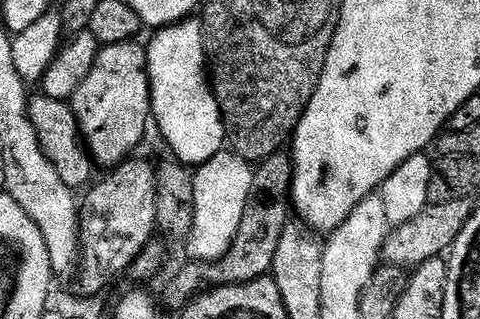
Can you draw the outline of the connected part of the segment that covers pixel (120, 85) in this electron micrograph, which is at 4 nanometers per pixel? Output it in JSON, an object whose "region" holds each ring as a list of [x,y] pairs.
{"region":[[[129,40],[119,44],[107,44],[99,51],[92,70],[88,70],[88,78],[76,86],[72,97],[74,117],[78,123],[78,130],[82,134],[82,143],[90,153],[95,165],[110,170],[131,159],[138,148],[138,143],[146,136],[146,127],[151,127],[152,113],[150,111],[150,75],[146,50],[141,43]]]}

